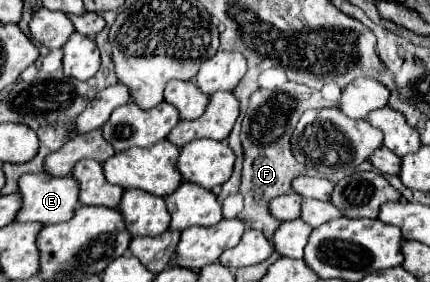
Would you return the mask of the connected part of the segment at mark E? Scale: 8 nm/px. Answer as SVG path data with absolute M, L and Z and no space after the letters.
M42 171L42 173L32 173L32 175L22 175L18 185L22 193L22 209L16 221L38 221L44 225L52 225L52 223L62 223L62 221L72 219L72 213L76 211L78 195L80 195L80 185L72 175L48 177L48 173Z

